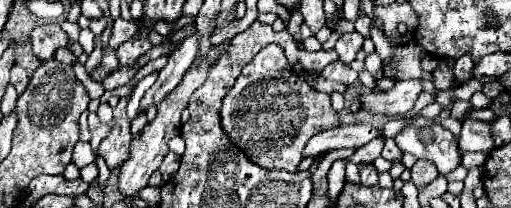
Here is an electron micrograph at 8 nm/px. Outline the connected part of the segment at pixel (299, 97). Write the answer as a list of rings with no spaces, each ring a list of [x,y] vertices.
[[[268,44],[244,66],[236,84],[224,96],[220,126],[254,164],[266,170],[296,172],[310,136],[338,126],[338,116],[330,106],[330,96],[300,80],[286,62],[284,50],[278,44]]]

